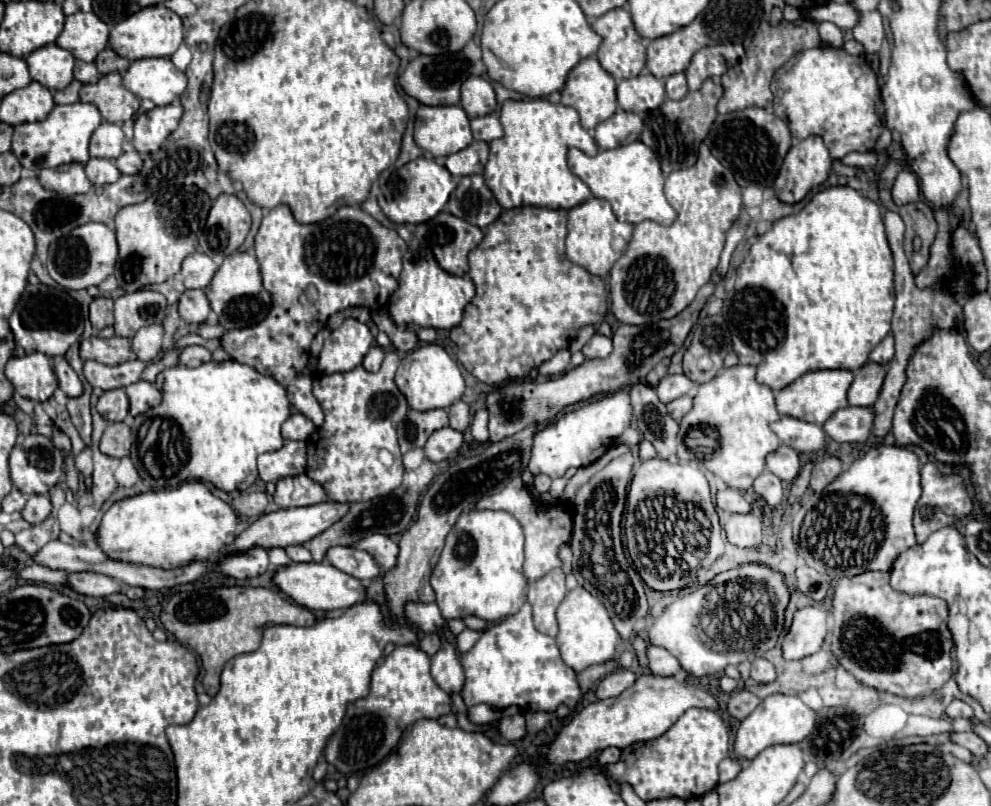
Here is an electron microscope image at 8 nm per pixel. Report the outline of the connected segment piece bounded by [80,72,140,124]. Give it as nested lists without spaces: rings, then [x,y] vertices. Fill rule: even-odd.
[[[118,72],[102,76],[96,84],[84,84],[80,102],[96,104],[102,118],[114,124],[130,120],[140,106],[140,98],[122,86],[122,76]]]

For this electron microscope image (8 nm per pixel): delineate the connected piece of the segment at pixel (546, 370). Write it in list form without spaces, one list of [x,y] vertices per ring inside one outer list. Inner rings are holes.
[[[560,350],[560,352],[556,352],[556,356],[552,356],[550,360],[546,360],[540,366],[540,374],[558,376],[568,368],[568,362],[570,362],[570,350]]]

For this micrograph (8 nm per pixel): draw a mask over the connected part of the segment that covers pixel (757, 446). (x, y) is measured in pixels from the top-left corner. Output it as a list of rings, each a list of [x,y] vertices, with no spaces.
[[[732,366],[724,368],[718,376],[714,376],[710,382],[702,384],[692,410],[682,418],[680,432],[678,432],[678,450],[680,458],[692,460],[694,454],[690,446],[684,446],[684,440],[688,436],[688,428],[692,424],[708,424],[718,432],[718,450],[712,452],[710,458],[704,458],[702,464],[712,470],[716,476],[720,476],[730,488],[736,490],[748,490],[756,476],[764,472],[764,460],[770,452],[774,452],[780,446],[778,436],[772,432],[770,424],[780,420],[780,414],[774,404],[774,392],[768,386],[760,386],[754,380],[754,368],[752,366]]]

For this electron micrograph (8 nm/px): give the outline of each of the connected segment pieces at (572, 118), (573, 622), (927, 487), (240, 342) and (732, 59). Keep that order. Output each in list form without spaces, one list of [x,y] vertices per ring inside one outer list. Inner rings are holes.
[[[562,90],[559,104],[552,104],[548,98],[524,97],[520,100],[506,100],[500,108],[500,122],[504,128],[504,136],[490,142],[490,158],[484,168],[484,180],[492,194],[496,196],[502,208],[518,208],[518,206],[542,206],[542,208],[562,208],[570,210],[576,204],[582,204],[592,196],[590,188],[568,168],[566,154],[570,148],[580,148],[586,154],[596,154],[598,146],[588,130],[582,130],[578,112],[570,106],[562,104]]]
[[[576,586],[574,590],[570,590],[562,600],[562,604],[558,606],[556,618],[558,618],[556,642],[558,642],[562,660],[572,670],[580,672],[592,664],[602,664],[614,658],[616,644],[620,642],[620,634],[616,632],[604,604],[600,604],[600,600],[592,596],[588,590],[584,590],[582,586]]]
[[[934,462],[924,464],[920,474],[922,474],[922,496],[914,510],[914,532],[916,532],[918,544],[922,544],[932,532],[948,524],[954,524],[960,518],[966,518],[974,508],[974,500],[970,498],[964,480],[958,474],[948,474],[948,476],[940,474]]]
[[[280,204],[264,216],[260,230],[256,234],[254,248],[260,262],[264,288],[272,294],[272,310],[266,316],[266,320],[256,324],[254,328],[230,330],[226,336],[222,336],[222,346],[234,360],[254,366],[260,372],[268,372],[280,384],[284,384],[288,388],[290,402],[304,416],[308,416],[316,424],[316,428],[320,428],[320,424],[324,422],[324,412],[312,394],[312,380],[304,380],[304,376],[302,378],[298,376],[298,372],[306,366],[310,358],[308,350],[314,340],[314,334],[320,328],[324,328],[328,316],[332,316],[338,310],[346,310],[350,306],[362,308],[386,306],[392,292],[398,288],[398,276],[402,272],[402,238],[398,236],[396,230],[384,228],[360,206],[356,208],[342,206],[334,216],[318,224],[300,224],[294,220],[290,208],[286,204]]]
[[[727,42],[706,46],[698,50],[686,70],[688,88],[700,90],[706,78],[722,76],[728,68],[736,65],[745,55],[745,48],[741,43]]]

